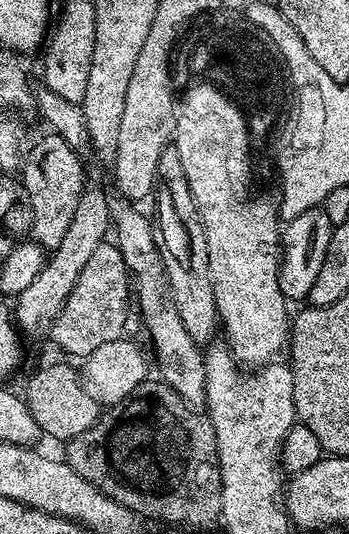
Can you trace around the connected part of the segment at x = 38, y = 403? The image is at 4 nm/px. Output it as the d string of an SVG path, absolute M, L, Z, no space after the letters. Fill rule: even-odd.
M48 363L40 367L28 379L22 390L22 398L30 409L30 417L38 421L41 432L52 439L67 441L78 437L78 433L86 433L99 421L102 414L101 404L84 387L81 372L76 371L68 363Z

